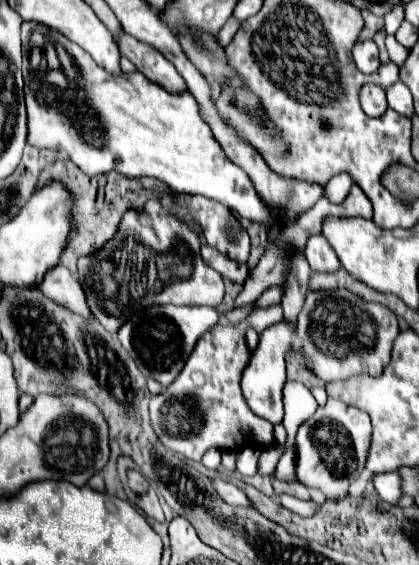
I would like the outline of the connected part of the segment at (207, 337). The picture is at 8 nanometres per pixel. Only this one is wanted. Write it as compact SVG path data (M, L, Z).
M276 304L254 310L248 316L248 322L240 322L236 326L214 326L200 336L174 384L150 400L152 428L166 448L184 458L200 460L212 446L220 450L240 450L248 442L264 448L274 444L272 424L256 418L246 406L240 390L240 376L250 358L244 338L246 326L254 326L256 332L262 332L280 320L282 304Z

